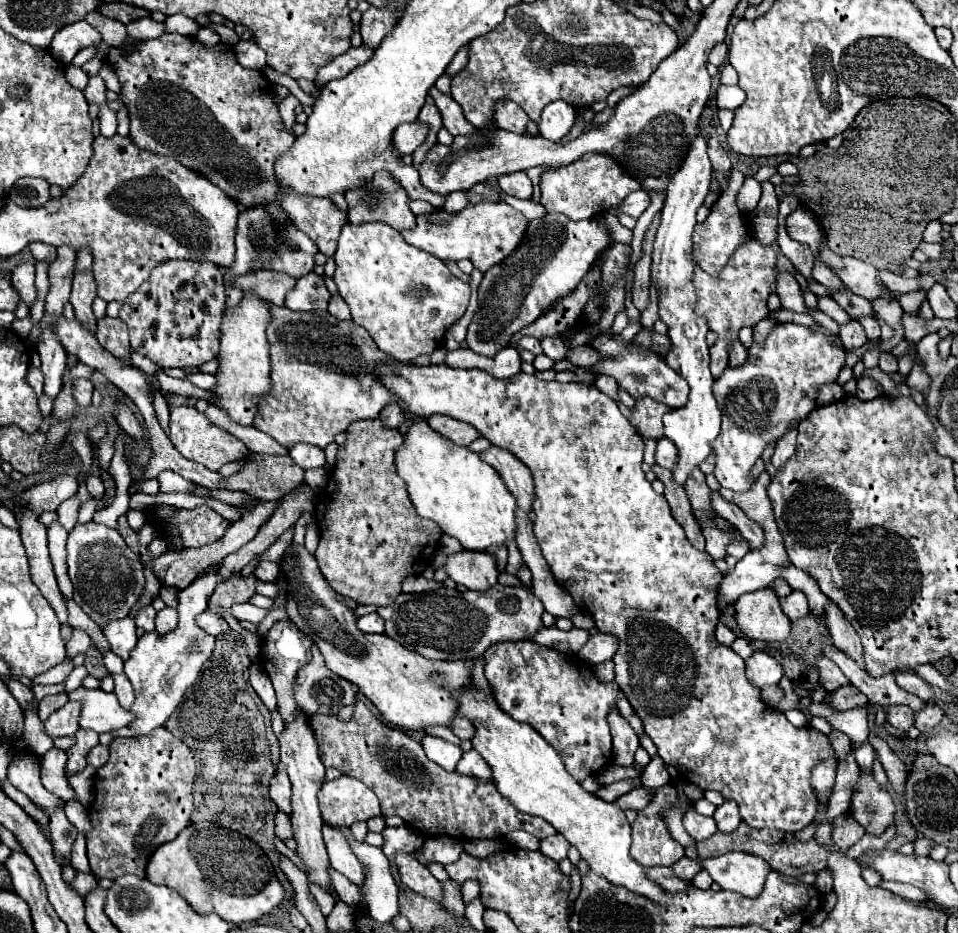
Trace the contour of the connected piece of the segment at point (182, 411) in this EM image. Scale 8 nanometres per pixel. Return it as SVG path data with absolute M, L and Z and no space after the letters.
M172 408L170 412L170 442L174 448L188 460L196 460L206 464L210 470L220 470L226 462L242 460L248 456L248 448L238 440L226 434L224 430L218 430L218 426L210 426L206 418L196 408Z

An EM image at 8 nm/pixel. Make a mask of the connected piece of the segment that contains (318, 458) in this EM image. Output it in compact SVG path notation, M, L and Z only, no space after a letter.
M296 444L288 450L288 454L304 470L324 466L324 450L322 448L316 448L316 446L310 446L310 444Z

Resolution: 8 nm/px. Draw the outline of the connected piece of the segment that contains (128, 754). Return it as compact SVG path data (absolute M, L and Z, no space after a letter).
M166 728L154 730L146 738L114 738L108 762L98 768L94 778L94 802L88 808L92 830L88 834L88 860L96 878L118 878L122 874L146 876L146 864L158 846L174 840L188 824L194 812L192 786L196 780L196 760L190 748L172 736Z

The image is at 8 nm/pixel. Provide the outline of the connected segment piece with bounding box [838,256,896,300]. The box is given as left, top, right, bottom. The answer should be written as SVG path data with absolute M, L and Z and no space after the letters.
M846 256L844 258L844 268L842 272L838 272L838 278L848 286L848 290L852 290L854 294L866 298L866 300L876 300L876 298L884 298L884 300L896 300L894 294L880 286L878 280L878 272L874 266L860 262L856 258Z

